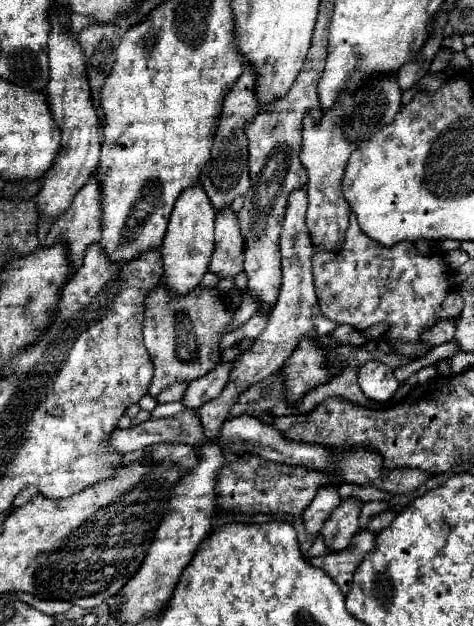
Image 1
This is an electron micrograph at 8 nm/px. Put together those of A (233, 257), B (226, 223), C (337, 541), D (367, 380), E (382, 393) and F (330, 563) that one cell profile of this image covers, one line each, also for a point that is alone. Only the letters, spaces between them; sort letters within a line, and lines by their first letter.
A B
C
D E
F

